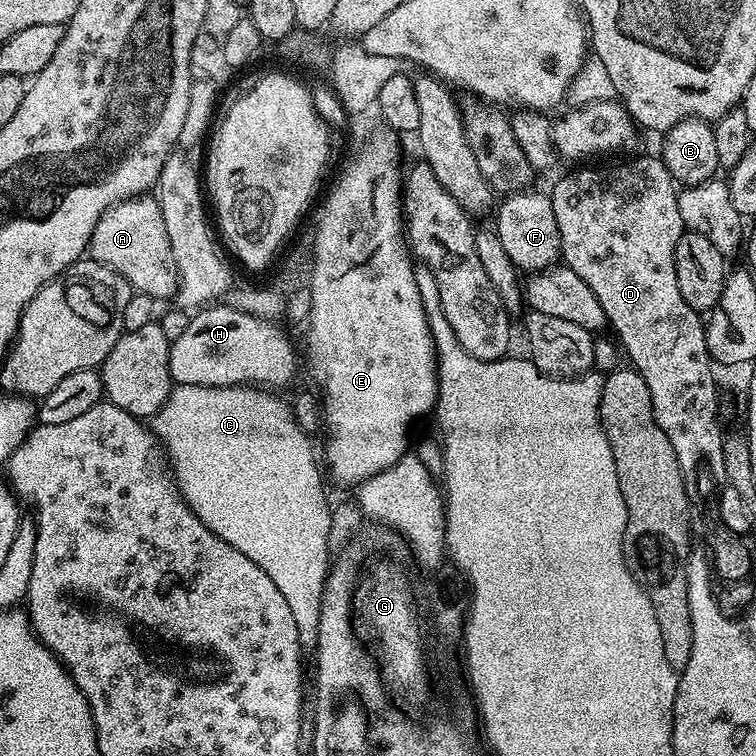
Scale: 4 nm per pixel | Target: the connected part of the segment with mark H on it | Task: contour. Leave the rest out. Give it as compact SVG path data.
M220 302L199 309L189 319L186 331L171 341L168 365L173 381L177 385L211 388L255 386L261 390L280 390L276 388L286 387L296 376L296 352L291 338L276 322L225 304Z

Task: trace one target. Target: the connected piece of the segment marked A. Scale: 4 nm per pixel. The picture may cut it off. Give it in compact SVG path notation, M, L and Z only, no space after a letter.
M155 195L134 196L130 200L121 200L105 210L98 226L94 226L94 234L88 243L88 252L91 259L97 260L99 264L107 264L118 274L122 274L122 278L126 278L126 282L139 295L141 292L142 295L149 296L152 300L168 301L175 297L180 279L176 276L176 263L172 260L170 238L166 238L162 210Z

